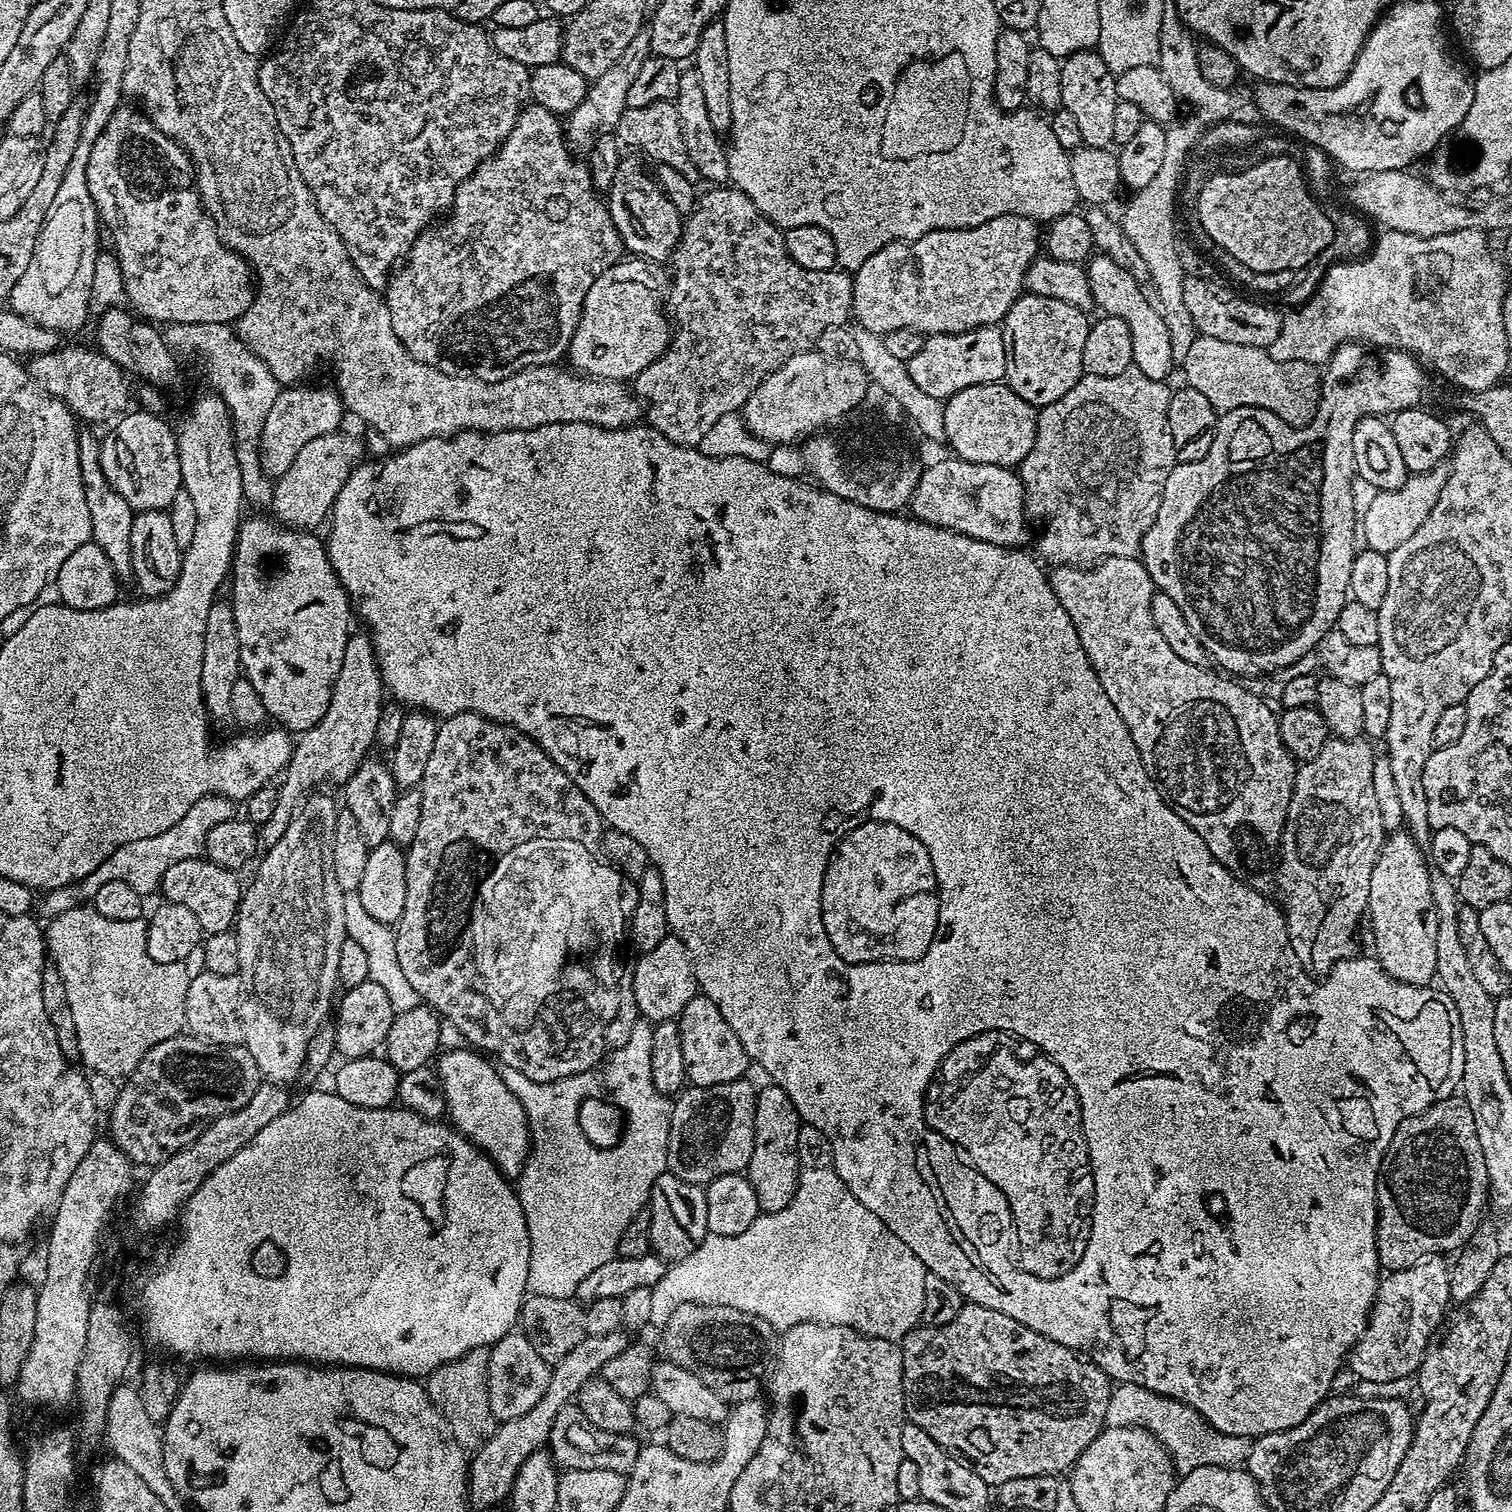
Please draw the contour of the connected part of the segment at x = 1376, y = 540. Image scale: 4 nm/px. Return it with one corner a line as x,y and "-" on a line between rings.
1439,466
1428,472
1409,475
1407,482
1398,490
1377,491
1362,512
1366,548
1370,551
1387,554
1398,546
1402,546
1402,542
1406,542
1406,538
1411,538
1414,530
1418,530
1418,526
1422,526
1422,522
1428,517
1430,510
1434,510
1434,502
1438,502
1448,481
1448,471
1447,467

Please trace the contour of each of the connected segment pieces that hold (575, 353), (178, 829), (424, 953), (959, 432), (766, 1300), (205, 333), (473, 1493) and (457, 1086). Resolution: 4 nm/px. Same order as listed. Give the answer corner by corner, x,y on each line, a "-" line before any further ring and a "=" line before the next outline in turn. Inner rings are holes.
628,258
607,268
594,286
590,286
566,353
567,363
577,373
594,376
597,380
628,382
668,349
670,320
662,307
661,293
659,296
647,284
652,276
648,268
651,268
649,261
=
203,796
201,800
194,802
194,806
190,806
190,810
186,810
186,814
182,814
182,818
178,818
178,822
174,822
174,826
170,826
170,830
162,830
162,834
154,834
154,838
138,838
138,842
126,842
126,846
118,846
118,850
114,850
114,854
110,854
110,858
106,858
106,862
102,862
98,870
86,874
86,878
66,886
47,889
41,895
44,897
41,900
39,897
35,905
35,915
44,922
58,918
58,914
66,914
66,910
87,905
94,894
98,894
101,886
115,880
126,882
126,886
134,886
134,890
138,890
142,897
151,897
151,892
155,893
159,889
170,866
177,862
195,860
203,853
206,834
210,834
210,830
214,830
214,826
218,826
220,822
233,819
232,808
233,801
227,800
225,796
=
459,712
439,721
434,751
430,754
430,762
426,762
426,774
419,789
422,794
422,819
418,821
418,834
414,834
414,842
406,848
406,906
402,906
402,914
394,925
398,965
407,981
414,986
427,1007
458,1026
461,1037
473,1049
489,1057
497,1056
501,1065
514,1066
514,1070
526,1074
526,1078
534,1082
545,1084
590,1071
613,1051
610,1046
602,1048
598,1026
590,1022
594,982
600,980
600,970
629,968
624,959
626,904
624,908
620,901
625,881
621,871
609,861
601,848
602,821
598,810
536,741
512,725
488,720
479,712
=
1007,383
983,384
982,386
970,386
958,394
954,394
944,404
944,421
946,422
946,444
952,447
957,457
961,460
969,460
975,464
997,464
1003,468
1019,466
1030,454
1030,446
1034,446
1036,437
1037,409
1030,402
1018,398
1014,390
=
830,1167
826,1170
806,1168
801,1171
800,1181
796,1187
796,1196
790,1202
790,1206
777,1212
766,1212
757,1216
754,1222
750,1222
750,1226
746,1230
742,1230
742,1234
733,1236
710,1234
700,1243
698,1250
694,1250
694,1254
668,1264
666,1274
662,1274
662,1282
658,1282
651,1288
650,1325
653,1329
662,1330
666,1326
666,1322
670,1322
670,1314
674,1314
674,1310
678,1310
678,1306
709,1304
710,1306
730,1306
734,1310
754,1314
758,1318
762,1318
762,1322
770,1322
770,1326
777,1330
799,1324
833,1324
834,1326
853,1328
874,1338
899,1342
903,1340
906,1333
920,1324
922,1293
926,1287
927,1273
928,1269
920,1261
918,1254
914,1254
914,1250
910,1250
910,1246
906,1246
906,1242
902,1242
902,1238
898,1238
878,1217
870,1214
870,1210
866,1210
866,1206
862,1206
862,1202
858,1202
858,1198
854,1198
854,1194
850,1194
850,1190
844,1185
835,1168
=
169,324
163,329
162,335
169,349
177,353
197,352
208,363
208,380
212,383
211,391
225,403
232,422
232,439
235,441
237,466
241,472
243,499
249,505
250,503
271,505
274,480
273,477
265,475
263,466
260,465
259,447
263,422
270,411
270,406
274,405
278,388
254,388
252,378
246,374
236,354
222,350
226,335
226,328
223,324
=
623,1331
606,1334
602,1338
585,1336
578,1346
574,1346
574,1350
570,1350
570,1354
566,1354
566,1358
551,1365
550,1386
546,1386
546,1394
538,1398
538,1403
531,1410
526,1410
524,1416
514,1416
511,1420
503,1421
496,1433
481,1448
475,1449
468,1465
468,1503
473,1509
492,1508
511,1497
518,1470
522,1470
522,1462
547,1445
550,1430
554,1430
554,1418
558,1418
566,1405
575,1401
576,1395
591,1376
601,1375
604,1364
610,1362
610,1358
622,1354
629,1343
629,1337
=
461,1046
445,1051
439,1060
440,1085
444,1091
448,1107
446,1116
451,1127
461,1132
475,1148
487,1154
505,1176
519,1177
528,1161
532,1134
528,1130
524,1107
510,1086
502,1082
499,1071
495,1067
492,1069
481,1053
471,1047

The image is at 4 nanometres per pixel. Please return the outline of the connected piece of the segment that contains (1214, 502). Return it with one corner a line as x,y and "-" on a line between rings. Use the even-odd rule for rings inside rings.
1242,406
1223,413
1216,421
1216,433
1214,442
1210,442
1210,450
1206,450
1206,454
1194,462
1177,463
1170,478
1166,478
1162,502
1158,506
1158,518
1154,518
1150,530
1146,530
1140,543
1138,556
1150,574
1153,585
1159,591
1170,594
1174,602
1178,602
1178,610
1182,610
1182,618
1186,618
1186,626
1190,626
1194,638
1198,638
1200,645
1208,651
1211,663
1217,669
1236,678
1244,678
1240,676
1260,678
1269,672
1277,672
1279,668
1290,666
1295,660
1301,660
1302,657
1309,655
1319,645
1321,638
1333,631
1338,614
1345,600
1350,596
1351,566
1356,555
1356,547
1354,548
1350,535
1340,534
1340,526
1352,523
1355,518
1357,521
1356,493
1353,491
1349,496
1344,496
1340,510
1336,510
1336,516
1334,516
1334,510
1330,510
1330,502
1328,506
1322,506
1322,482
1326,478
1324,442
1318,438
1308,446
1294,446
1292,450
1268,454
1264,458
1256,458
1256,460
1244,458
1248,456
1250,440
1256,440
1258,432
1292,432
1296,427
1295,424
1286,424
1282,418
1278,418
1278,414
1265,408

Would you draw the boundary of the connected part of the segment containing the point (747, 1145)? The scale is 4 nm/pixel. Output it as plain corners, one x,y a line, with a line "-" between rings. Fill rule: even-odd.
741,1078
734,1082
722,1082
718,1086
706,1086
705,1088
697,1088
688,1086
683,1089
675,1097
672,1105
672,1121
670,1122
670,1138
668,1139
668,1167
667,1171
672,1175
682,1178
682,1182
690,1182
691,1184
699,1184
706,1186
714,1178
718,1178
722,1174
734,1174
735,1172
743,1173
750,1162
750,1154
754,1154
754,1106
756,1105
757,1089
752,1088
752,1084
748,1078

